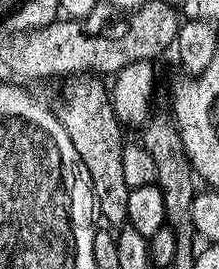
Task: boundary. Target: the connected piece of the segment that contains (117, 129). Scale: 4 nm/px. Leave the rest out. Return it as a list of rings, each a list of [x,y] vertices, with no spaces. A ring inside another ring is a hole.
[[[75,77],[68,83],[71,84],[63,91],[63,104],[57,107],[59,120],[63,123],[65,133],[69,133],[69,141],[73,141],[73,149],[77,149],[77,157],[81,157],[81,161],[85,161],[85,169],[89,169],[89,181],[95,194],[98,214],[102,218],[104,215],[112,223],[108,224],[118,229],[127,223],[129,193],[132,188],[125,185],[121,166],[125,142],[124,124],[115,115],[106,82],[95,77]]]

